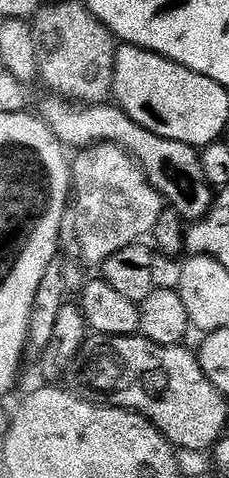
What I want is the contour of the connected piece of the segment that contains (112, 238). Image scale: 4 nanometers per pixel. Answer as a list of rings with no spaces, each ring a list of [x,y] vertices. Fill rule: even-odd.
[[[97,143],[75,155],[78,156],[72,159],[72,225],[79,234],[77,254],[86,263],[103,265],[114,254],[151,234],[164,200],[123,147]]]

